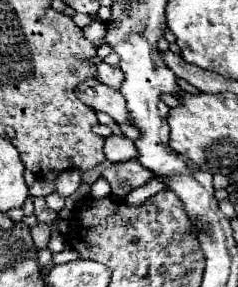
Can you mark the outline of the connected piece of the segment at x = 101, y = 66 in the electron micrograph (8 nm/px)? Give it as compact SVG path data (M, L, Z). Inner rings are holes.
M101 61L101 63L95 65L95 69L97 69L99 81L103 81L107 87L111 87L111 89L119 89L121 87L121 83L123 83L123 71L119 67L111 67L105 61Z

